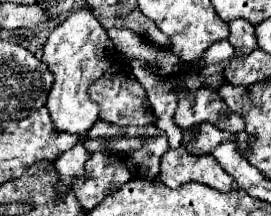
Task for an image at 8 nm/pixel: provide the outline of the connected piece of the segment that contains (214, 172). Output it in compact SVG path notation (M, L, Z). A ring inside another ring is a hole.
M182 146L162 156L158 178L168 188L178 188L184 182L202 182L218 192L228 192L234 184L234 178L220 168L220 162L212 154L194 156L184 152Z

